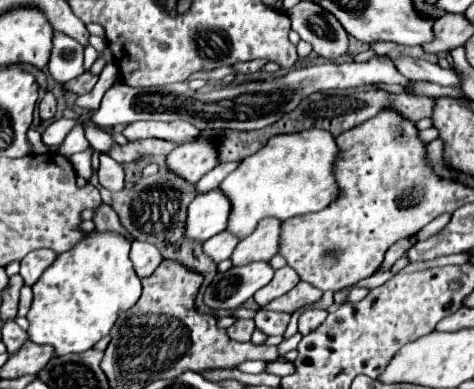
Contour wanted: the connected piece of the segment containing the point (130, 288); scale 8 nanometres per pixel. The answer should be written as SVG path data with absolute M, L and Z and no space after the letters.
M98 233L80 241L44 271L32 287L34 301L28 311L28 335L34 343L52 345L56 355L84 353L106 337L122 311L128 311L142 293L140 279L128 257L130 241L118 233Z

